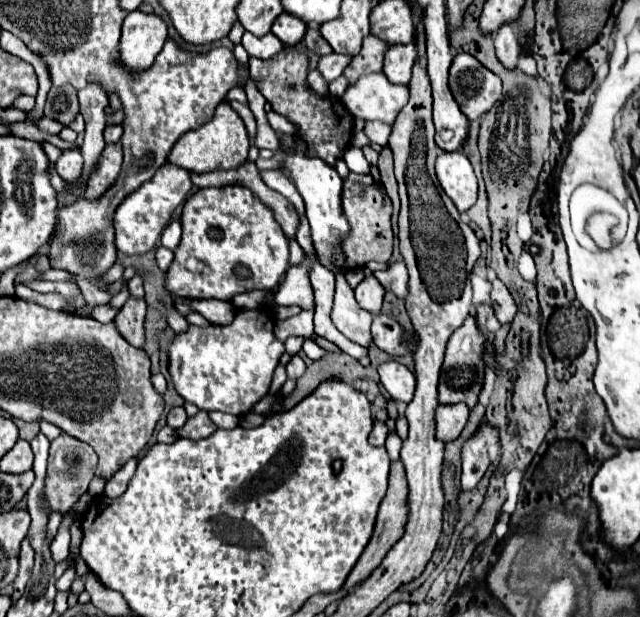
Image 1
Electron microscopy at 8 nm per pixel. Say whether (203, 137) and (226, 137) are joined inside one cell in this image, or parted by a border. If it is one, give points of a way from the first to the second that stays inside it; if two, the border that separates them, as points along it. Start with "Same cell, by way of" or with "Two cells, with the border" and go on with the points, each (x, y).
Same cell, by way of (215, 136)

